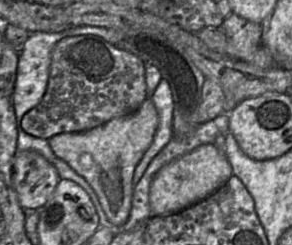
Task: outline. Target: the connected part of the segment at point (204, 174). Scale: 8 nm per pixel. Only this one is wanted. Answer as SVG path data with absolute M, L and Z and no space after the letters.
M204 144L163 166L150 185L149 202L153 216L170 215L194 205L219 189L233 175L226 155L214 144Z

